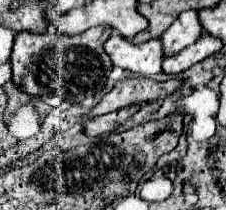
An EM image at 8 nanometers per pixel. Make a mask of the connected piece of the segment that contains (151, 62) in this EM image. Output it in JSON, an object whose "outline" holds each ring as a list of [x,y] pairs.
{"outline":[[[113,31],[111,37],[105,41],[105,53],[111,57],[111,63],[115,67],[137,73],[141,77],[161,73],[163,55],[161,55],[159,39],[133,45],[129,39],[121,39],[121,35]]]}

